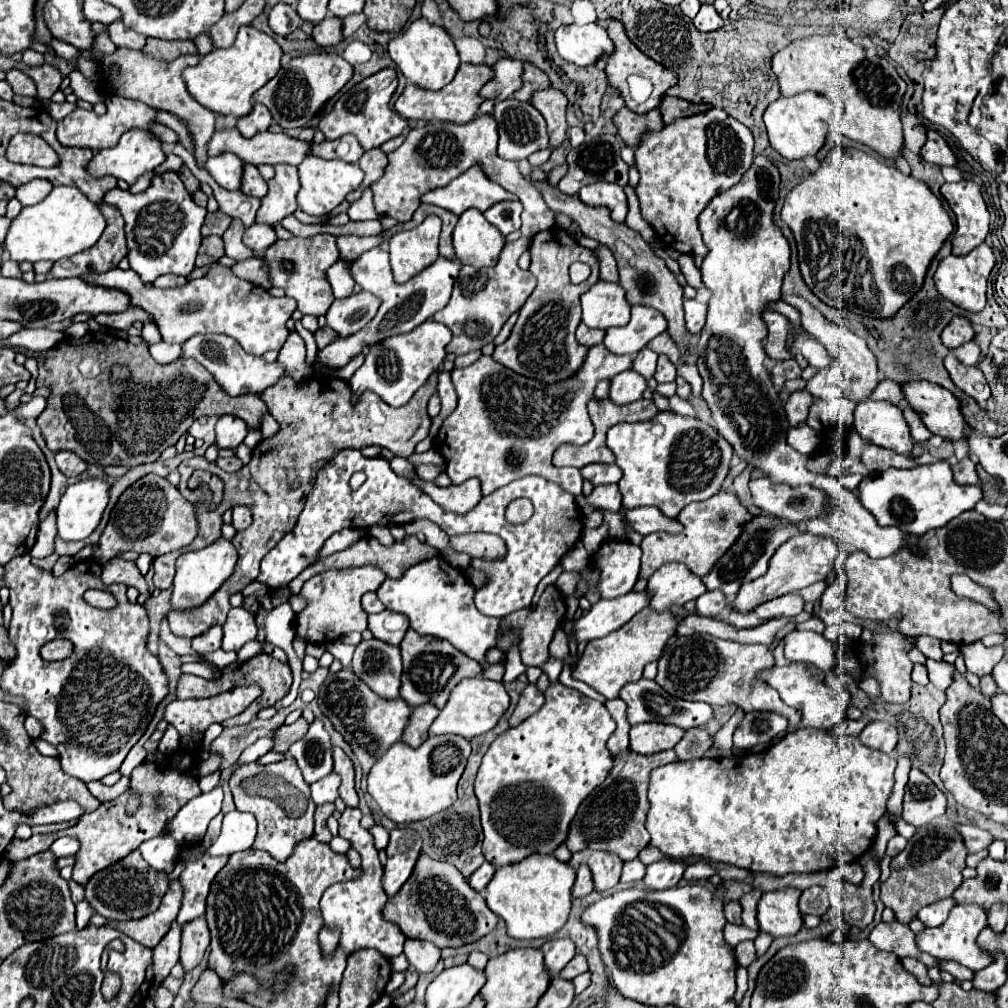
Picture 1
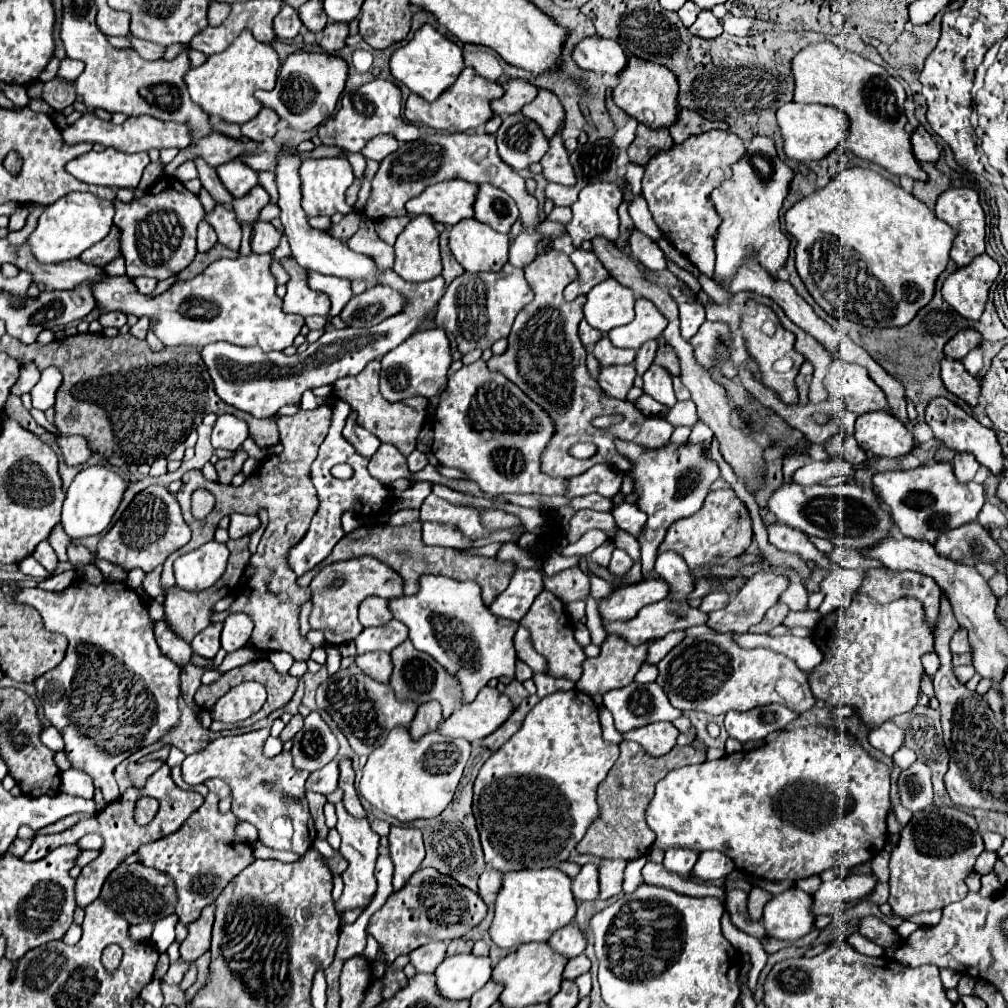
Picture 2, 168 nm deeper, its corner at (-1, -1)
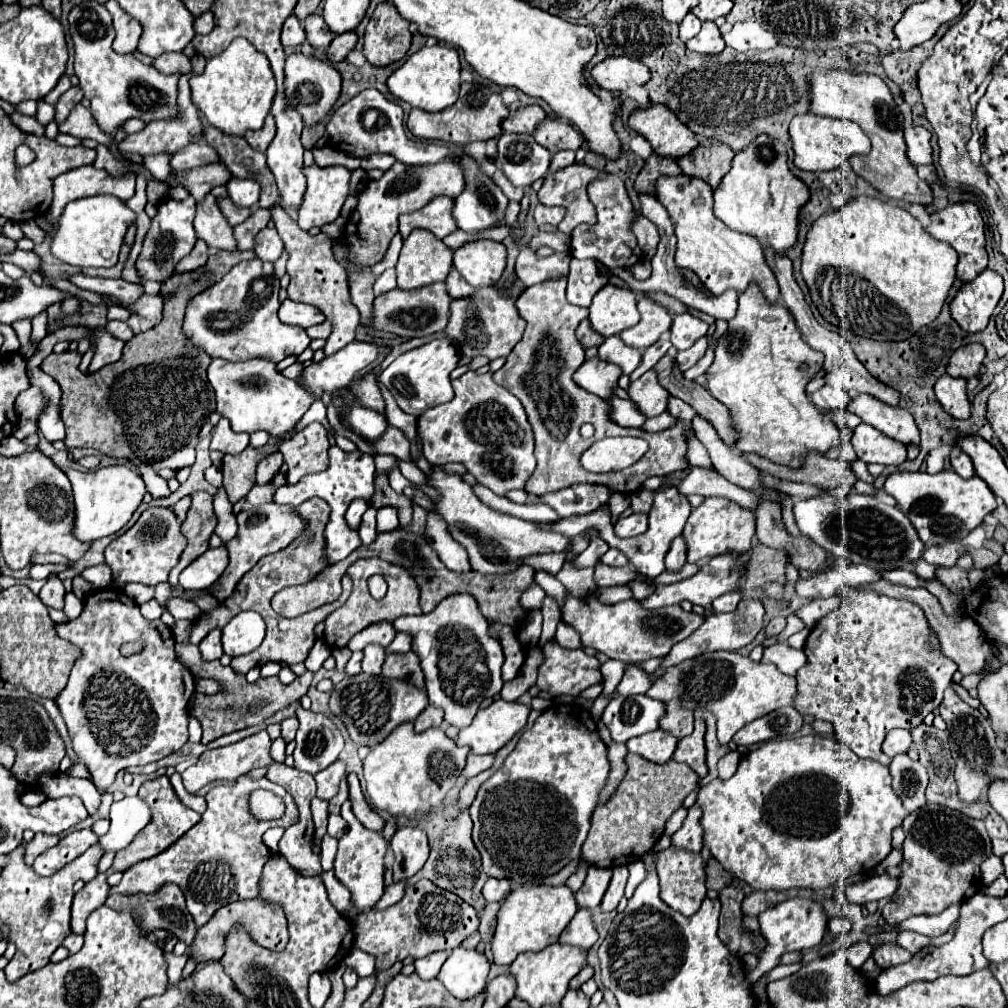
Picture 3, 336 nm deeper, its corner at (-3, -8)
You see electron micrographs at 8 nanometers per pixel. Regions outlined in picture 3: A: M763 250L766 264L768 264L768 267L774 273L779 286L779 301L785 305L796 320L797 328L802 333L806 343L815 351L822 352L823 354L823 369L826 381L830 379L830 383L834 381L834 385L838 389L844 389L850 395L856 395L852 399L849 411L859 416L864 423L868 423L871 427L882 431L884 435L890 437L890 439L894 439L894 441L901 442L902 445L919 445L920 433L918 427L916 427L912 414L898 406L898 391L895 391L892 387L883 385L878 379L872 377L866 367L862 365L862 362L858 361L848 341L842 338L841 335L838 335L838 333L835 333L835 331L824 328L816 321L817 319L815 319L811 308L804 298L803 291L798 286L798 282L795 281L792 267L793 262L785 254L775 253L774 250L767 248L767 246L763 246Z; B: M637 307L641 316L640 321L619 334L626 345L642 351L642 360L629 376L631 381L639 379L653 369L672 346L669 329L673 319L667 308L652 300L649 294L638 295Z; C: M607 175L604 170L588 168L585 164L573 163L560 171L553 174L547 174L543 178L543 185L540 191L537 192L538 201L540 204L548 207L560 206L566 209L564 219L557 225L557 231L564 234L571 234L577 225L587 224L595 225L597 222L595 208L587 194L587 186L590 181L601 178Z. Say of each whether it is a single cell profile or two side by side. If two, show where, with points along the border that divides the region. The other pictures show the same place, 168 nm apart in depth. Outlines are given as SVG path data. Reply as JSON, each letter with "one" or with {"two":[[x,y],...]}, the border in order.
{"A":{"two":[[856,395],[864,392],[883,402],[897,406]]},"B":{"two":[[668,332],[664,332],[642,351]]},"C":"one"}

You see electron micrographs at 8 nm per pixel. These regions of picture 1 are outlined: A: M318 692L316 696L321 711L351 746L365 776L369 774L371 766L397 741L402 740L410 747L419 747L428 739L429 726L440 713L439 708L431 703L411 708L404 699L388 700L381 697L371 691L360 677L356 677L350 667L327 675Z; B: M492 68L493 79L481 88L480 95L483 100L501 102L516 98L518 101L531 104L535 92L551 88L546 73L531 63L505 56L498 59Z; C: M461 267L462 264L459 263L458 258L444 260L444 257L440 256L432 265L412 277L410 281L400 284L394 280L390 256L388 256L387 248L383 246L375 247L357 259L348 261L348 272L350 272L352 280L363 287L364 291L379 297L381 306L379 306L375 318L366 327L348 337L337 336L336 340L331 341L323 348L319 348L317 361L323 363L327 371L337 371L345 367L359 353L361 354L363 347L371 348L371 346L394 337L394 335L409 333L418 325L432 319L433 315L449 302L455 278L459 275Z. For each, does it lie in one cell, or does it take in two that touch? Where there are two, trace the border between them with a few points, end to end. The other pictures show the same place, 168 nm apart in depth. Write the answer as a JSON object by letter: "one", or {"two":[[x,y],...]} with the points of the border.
{"A":{"two":[[413,708],[402,731],[401,739]]},"B":{"two":[[524,62],[521,76],[522,84],[513,95],[514,97]]},"C":"one"}

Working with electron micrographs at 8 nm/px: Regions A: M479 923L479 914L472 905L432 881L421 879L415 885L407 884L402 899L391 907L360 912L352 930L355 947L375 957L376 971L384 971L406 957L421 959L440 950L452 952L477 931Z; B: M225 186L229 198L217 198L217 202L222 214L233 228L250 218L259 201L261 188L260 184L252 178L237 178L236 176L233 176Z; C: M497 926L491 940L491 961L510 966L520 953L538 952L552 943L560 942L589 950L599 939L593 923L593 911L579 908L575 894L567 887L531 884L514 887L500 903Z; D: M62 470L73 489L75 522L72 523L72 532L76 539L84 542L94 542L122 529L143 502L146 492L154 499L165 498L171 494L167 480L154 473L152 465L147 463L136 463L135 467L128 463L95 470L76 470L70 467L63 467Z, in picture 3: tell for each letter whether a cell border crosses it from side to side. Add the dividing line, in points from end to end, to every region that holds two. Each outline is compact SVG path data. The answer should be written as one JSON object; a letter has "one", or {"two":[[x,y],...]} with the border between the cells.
{"A":"one","B":{"two":[[229,197],[236,204],[250,206],[253,209]]},"C":{"two":[[579,908],[559,934],[559,941]]},"D":{"two":[[135,466],[142,479],[148,491]]}}

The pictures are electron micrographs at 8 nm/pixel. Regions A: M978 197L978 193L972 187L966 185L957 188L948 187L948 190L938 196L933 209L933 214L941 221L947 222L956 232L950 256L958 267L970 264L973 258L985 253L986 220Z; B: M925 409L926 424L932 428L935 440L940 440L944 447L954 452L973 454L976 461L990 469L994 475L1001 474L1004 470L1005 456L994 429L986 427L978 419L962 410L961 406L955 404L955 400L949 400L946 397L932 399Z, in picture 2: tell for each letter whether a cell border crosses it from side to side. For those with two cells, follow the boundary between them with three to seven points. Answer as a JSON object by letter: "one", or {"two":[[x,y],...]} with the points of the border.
{"A":"one","B":"one"}

